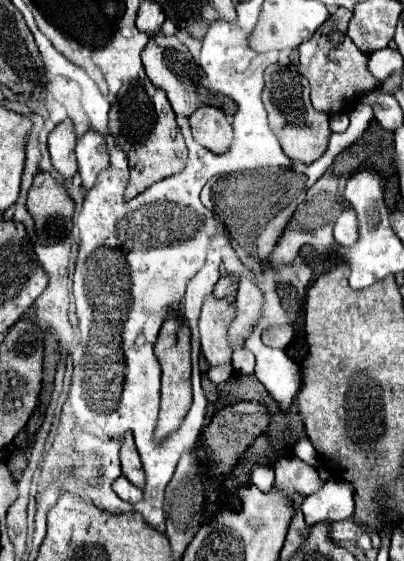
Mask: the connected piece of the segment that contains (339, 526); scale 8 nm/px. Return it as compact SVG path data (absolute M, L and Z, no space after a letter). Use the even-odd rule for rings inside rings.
M350 518L350 520L334 522L332 528L330 528L330 536L332 536L332 540L336 540L336 542L354 540L358 534L360 534L360 526L358 526L352 518Z

